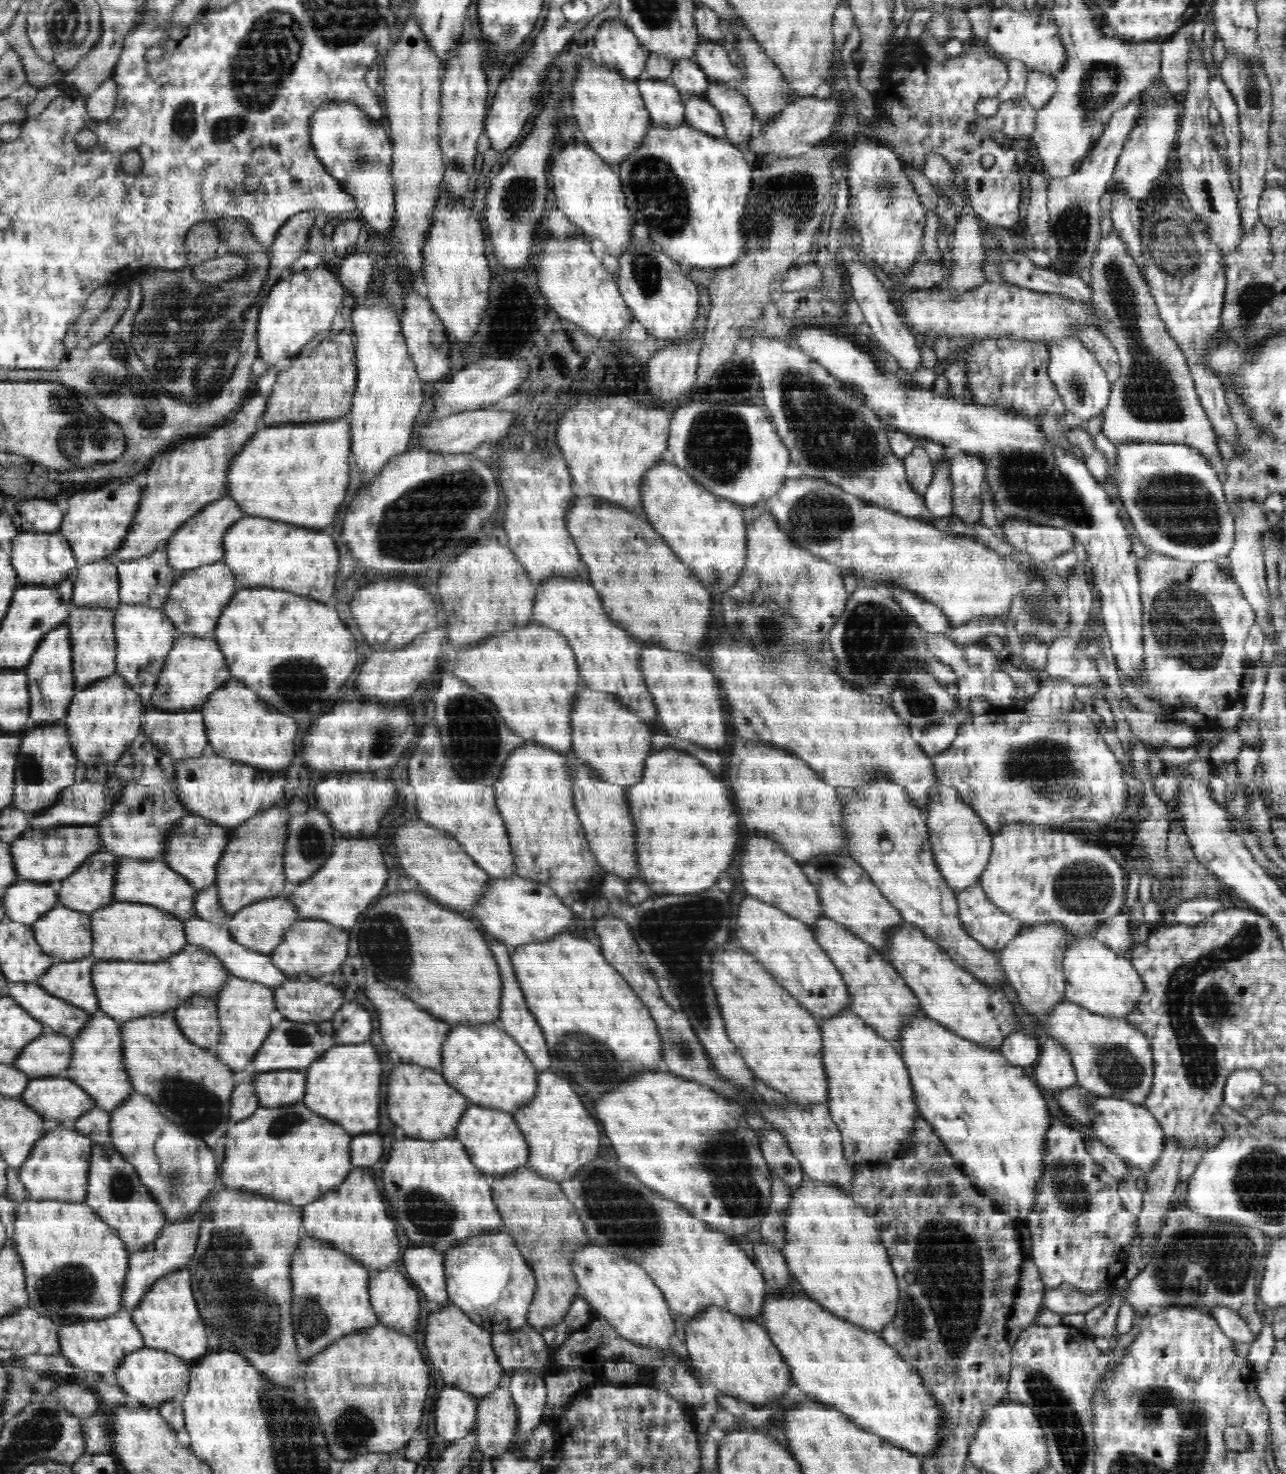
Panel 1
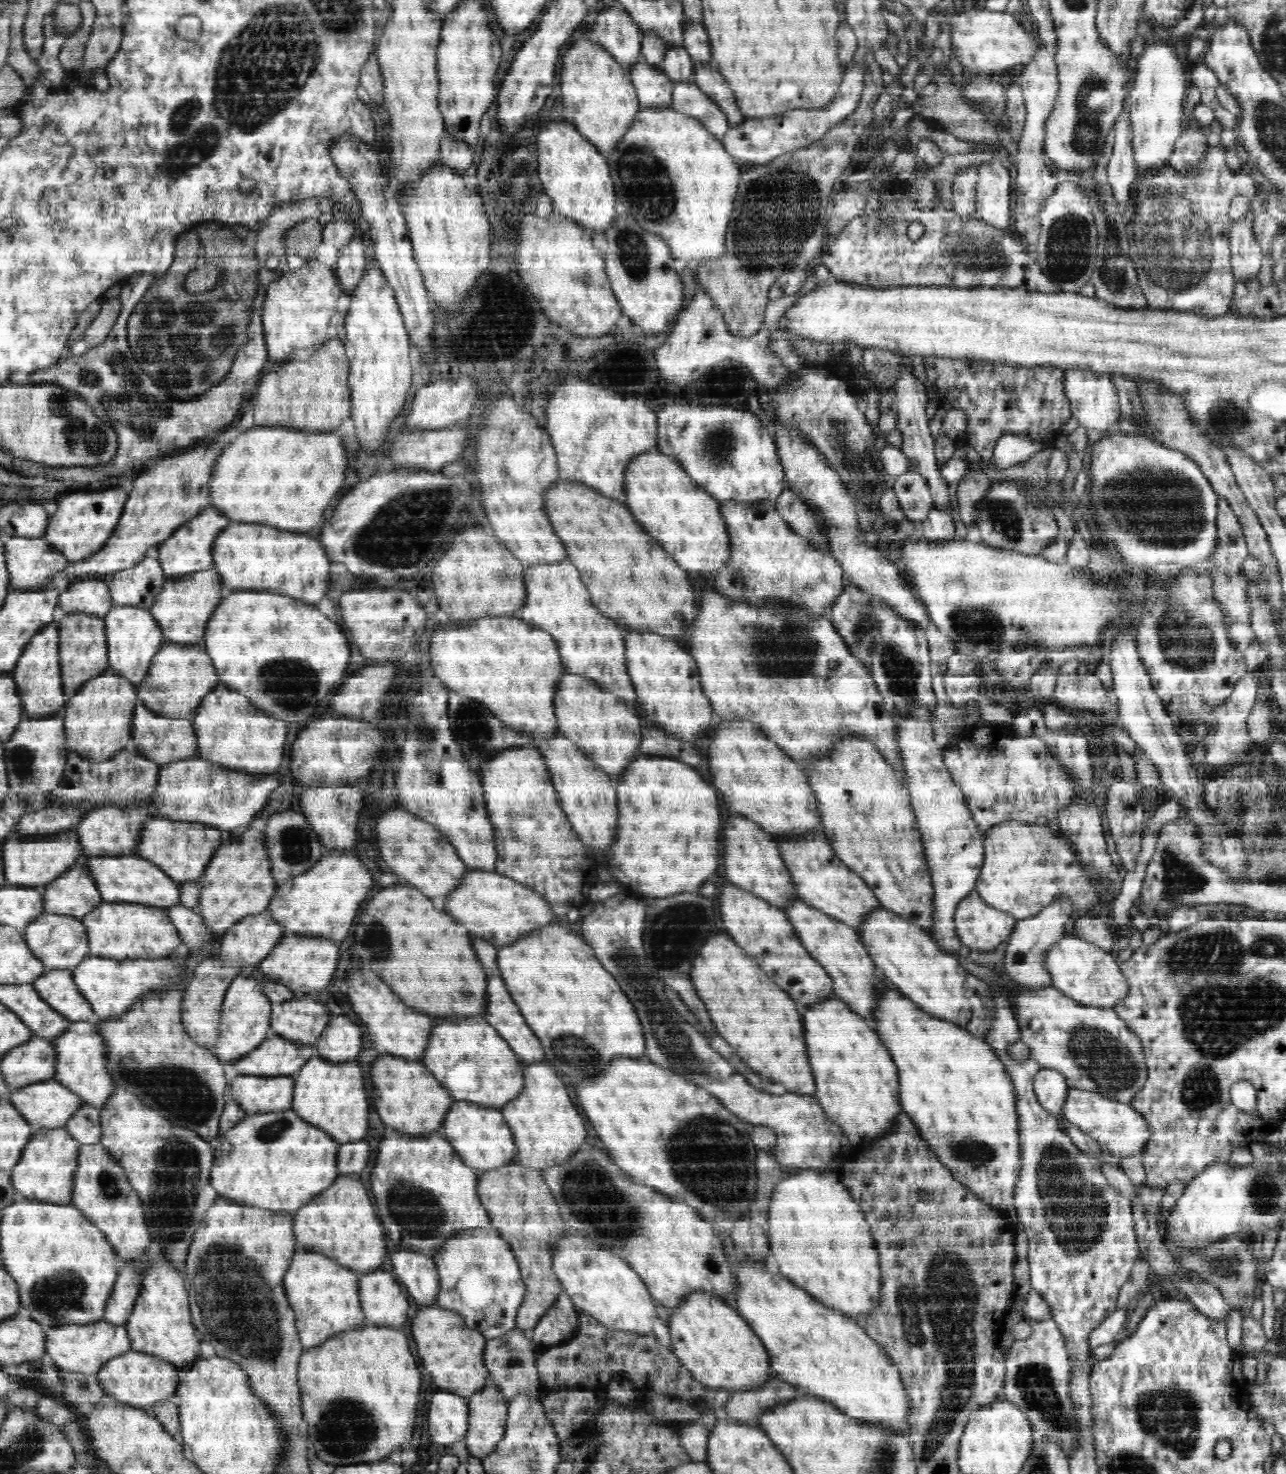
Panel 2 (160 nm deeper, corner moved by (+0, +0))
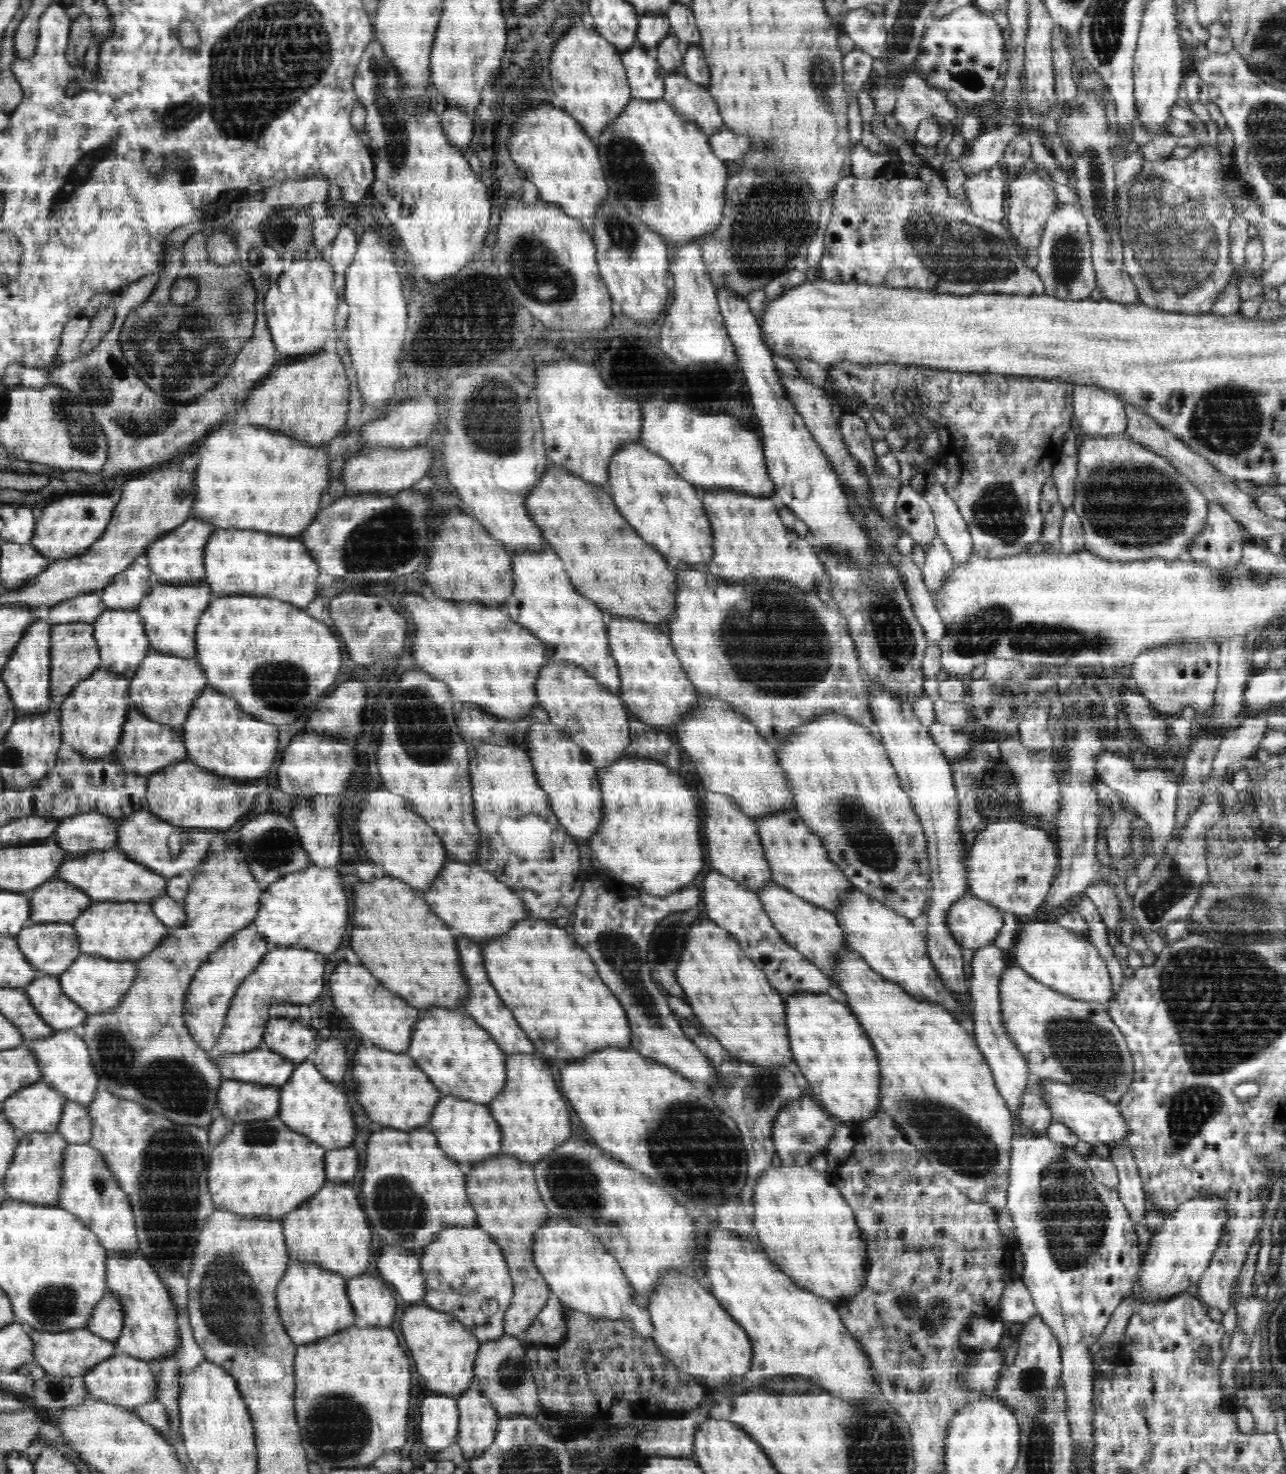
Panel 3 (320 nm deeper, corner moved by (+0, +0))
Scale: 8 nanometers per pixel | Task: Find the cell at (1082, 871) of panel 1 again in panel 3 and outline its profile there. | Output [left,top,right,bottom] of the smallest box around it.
[969,820,1060,914]

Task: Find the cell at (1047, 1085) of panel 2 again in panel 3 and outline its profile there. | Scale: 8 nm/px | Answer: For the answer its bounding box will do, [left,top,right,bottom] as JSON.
[1017,1081,1053,1133]

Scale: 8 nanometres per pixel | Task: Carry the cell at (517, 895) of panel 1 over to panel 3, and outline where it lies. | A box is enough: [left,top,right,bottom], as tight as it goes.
[424,861,532,944]

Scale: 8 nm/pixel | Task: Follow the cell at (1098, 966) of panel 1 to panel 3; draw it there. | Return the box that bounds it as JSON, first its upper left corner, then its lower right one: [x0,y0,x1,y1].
[1014,921,1113,1002]

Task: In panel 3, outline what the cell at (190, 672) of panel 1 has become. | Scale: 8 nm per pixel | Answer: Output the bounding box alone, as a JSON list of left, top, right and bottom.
[130,652,208,729]

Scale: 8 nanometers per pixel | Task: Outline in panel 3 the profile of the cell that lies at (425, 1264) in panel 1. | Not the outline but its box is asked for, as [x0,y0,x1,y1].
[376,1245,426,1303]

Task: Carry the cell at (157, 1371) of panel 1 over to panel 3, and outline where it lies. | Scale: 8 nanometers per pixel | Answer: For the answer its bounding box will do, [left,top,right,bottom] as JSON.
[83,1354,157,1408]

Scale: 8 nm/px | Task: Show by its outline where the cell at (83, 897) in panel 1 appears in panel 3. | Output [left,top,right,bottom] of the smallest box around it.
[28,878,93,924]

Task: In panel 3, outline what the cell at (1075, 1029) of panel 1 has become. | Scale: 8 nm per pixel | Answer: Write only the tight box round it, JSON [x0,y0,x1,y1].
[1001,965,1133,1103]

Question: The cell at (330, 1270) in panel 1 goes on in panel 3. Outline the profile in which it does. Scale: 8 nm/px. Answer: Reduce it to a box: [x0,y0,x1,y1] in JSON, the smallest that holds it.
[277,1262,356,1345]

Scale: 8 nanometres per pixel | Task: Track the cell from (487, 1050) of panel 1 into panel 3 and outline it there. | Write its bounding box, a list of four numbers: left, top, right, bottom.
[408,1008,506,1105]

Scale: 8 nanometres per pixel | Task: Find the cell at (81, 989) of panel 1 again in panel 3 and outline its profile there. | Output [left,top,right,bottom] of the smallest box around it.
[25,975,89,1031]

